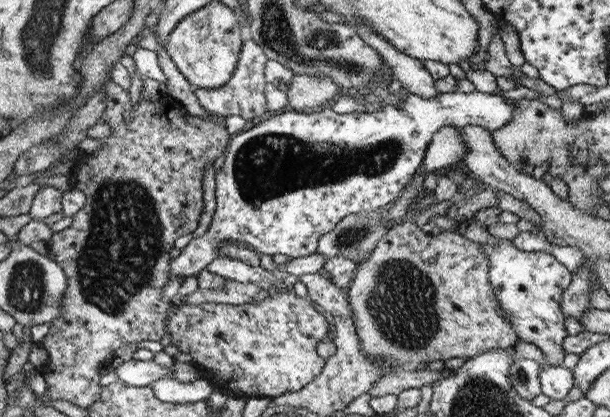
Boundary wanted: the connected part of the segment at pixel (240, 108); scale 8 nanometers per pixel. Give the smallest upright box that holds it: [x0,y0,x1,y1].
[194,40,268,121]

